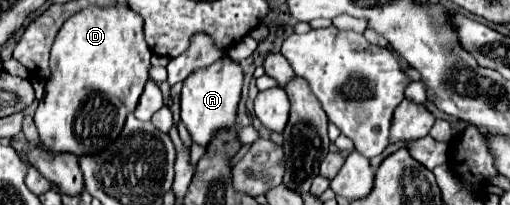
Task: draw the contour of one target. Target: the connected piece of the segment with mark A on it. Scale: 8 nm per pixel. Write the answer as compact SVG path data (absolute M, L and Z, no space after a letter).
M230 57L218 59L216 63L212 63L208 67L200 67L184 79L182 97L180 97L182 121L186 123L194 143L206 147L210 143L214 131L234 127L238 101L242 95L242 83L244 83L242 67L238 61L232 61Z

